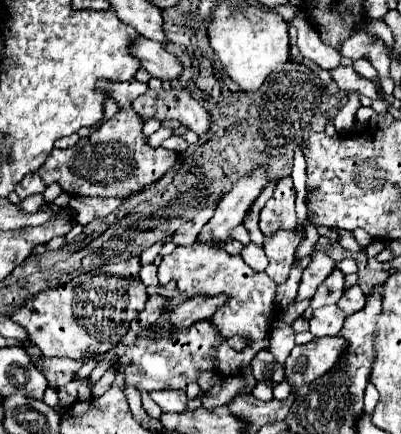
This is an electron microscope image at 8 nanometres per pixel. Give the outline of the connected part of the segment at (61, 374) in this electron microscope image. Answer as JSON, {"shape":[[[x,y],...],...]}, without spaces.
{"shape":[[[30,357],[30,359],[40,369],[40,373],[48,379],[48,385],[54,389],[70,383],[76,369],[80,369],[80,363],[72,359],[48,359],[48,357]]]}

